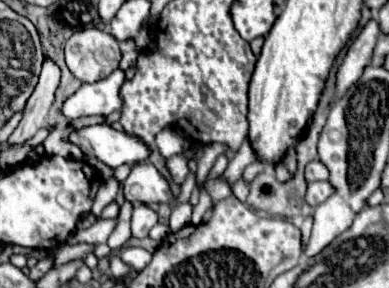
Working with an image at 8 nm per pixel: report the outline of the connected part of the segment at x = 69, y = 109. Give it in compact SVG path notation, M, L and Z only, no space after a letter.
M114 70L108 78L94 84L82 84L72 96L62 104L62 114L68 120L84 116L108 116L114 110L120 110L120 86L124 84L124 70Z

